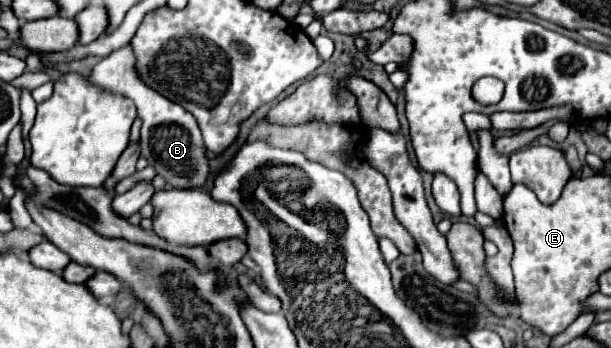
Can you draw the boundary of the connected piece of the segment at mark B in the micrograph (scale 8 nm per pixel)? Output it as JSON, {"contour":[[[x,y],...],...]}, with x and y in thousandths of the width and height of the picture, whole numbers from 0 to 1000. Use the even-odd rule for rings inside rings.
{"contour":[[[209,124],[206,135],[170,164],[154,193],[154,204],[147,210],[144,227],[180,261],[200,267],[203,279],[213,279],[219,290],[219,302],[226,313],[226,336],[232,342],[232,382],[229,382],[232,451],[239,451],[242,468],[249,480],[255,480],[259,503],[272,509],[272,520],[282,526],[285,537],[298,537],[298,543],[327,537],[340,514],[344,486],[340,486],[340,457],[334,445],[334,405],[331,405],[321,342],[304,313],[298,313],[295,302],[265,279],[255,256],[239,244],[229,227],[219,170],[223,170],[223,158],[216,147],[216,129]],[[255,371],[262,371],[262,376],[268,371],[268,382],[255,382]]]}

